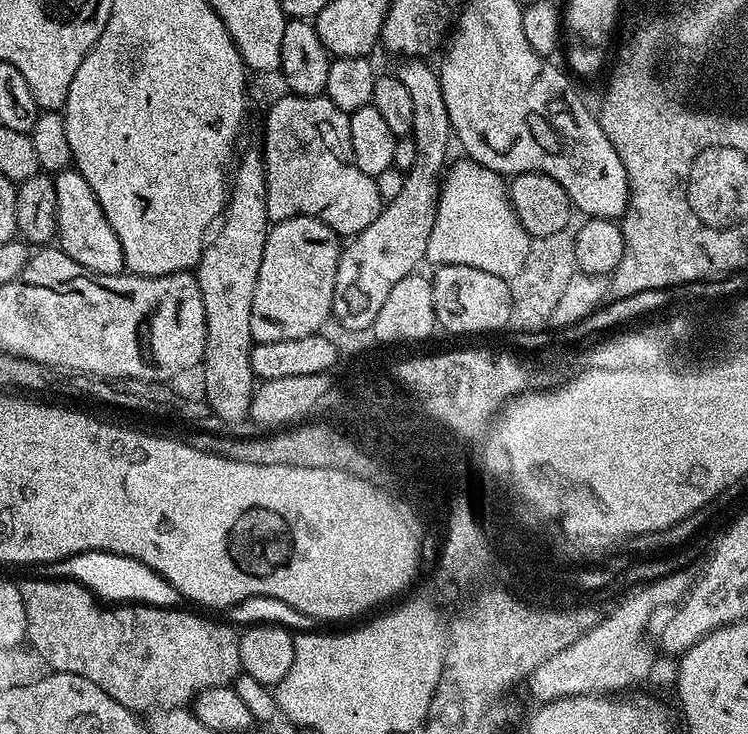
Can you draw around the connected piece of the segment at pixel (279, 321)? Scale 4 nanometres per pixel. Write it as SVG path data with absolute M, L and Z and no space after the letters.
M295 216L275 221L269 227L266 250L262 250L262 266L258 266L258 282L254 286L254 306L250 306L250 330L255 343L287 342L289 338L317 335L332 316L334 282L342 251L341 237L326 222L313 216Z

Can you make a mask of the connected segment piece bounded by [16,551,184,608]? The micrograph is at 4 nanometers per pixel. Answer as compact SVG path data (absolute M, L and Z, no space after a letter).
M84 551L54 563L17 565L17 577L23 580L74 580L106 602L149 604L155 608L179 607L183 596L176 587L166 582L152 567L126 555L106 551Z

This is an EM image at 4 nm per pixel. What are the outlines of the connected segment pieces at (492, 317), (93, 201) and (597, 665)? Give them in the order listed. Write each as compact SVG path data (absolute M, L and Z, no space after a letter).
M442 265L431 273L432 297L436 311L436 323L448 332L496 332L508 328L508 319L512 309L510 292L506 292L501 277L475 269L474 266Z
M65 170L55 173L53 186L57 195L55 239L59 248L78 266L86 266L86 270L121 275L125 271L122 242L118 242L118 234L114 234L94 190L90 190L90 182L78 171Z
M678 571L670 573L666 577L645 583L635 589L633 596L628 596L608 617L597 619L596 625L578 642L570 642L566 650L558 650L554 658L546 658L538 670L534 670L526 681L526 688L532 691L532 696L536 702L547 702L549 700L560 700L563 696L591 696L593 694L618 694L622 688L628 688L631 684L640 684L652 672L652 667L656 664L657 649L648 645L648 640L644 637L644 631L648 628L648 623L652 620L652 615L659 608L671 609L684 599L688 589L694 583L694 576L691 571Z

